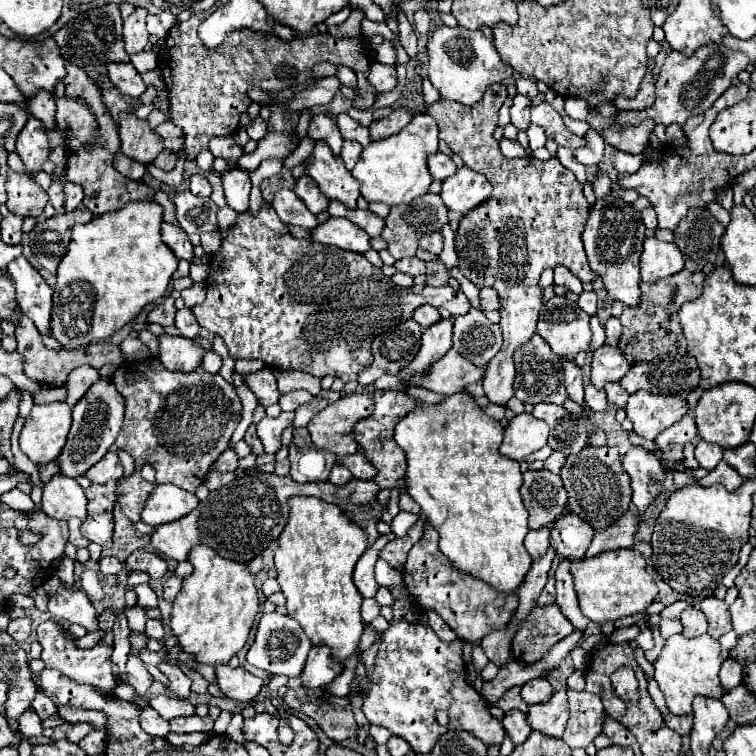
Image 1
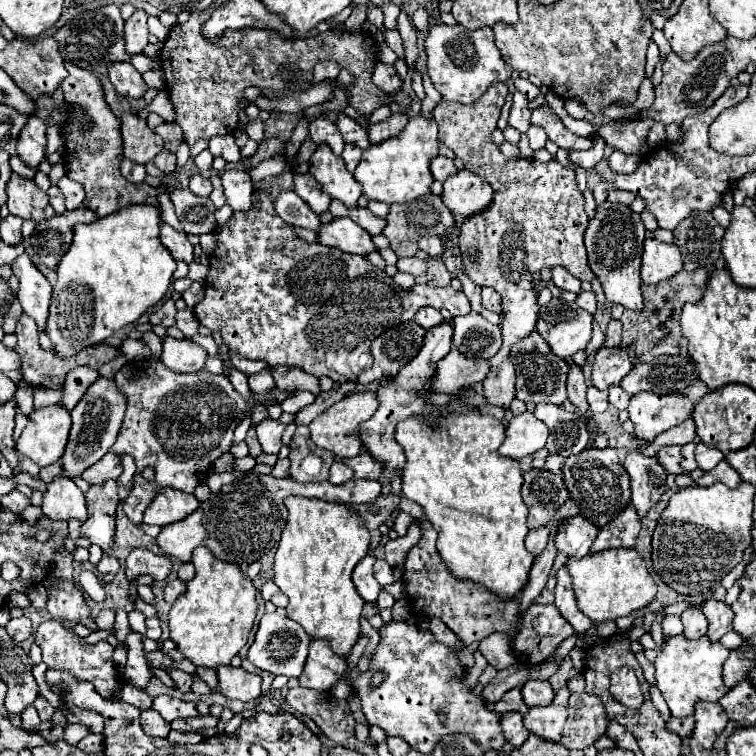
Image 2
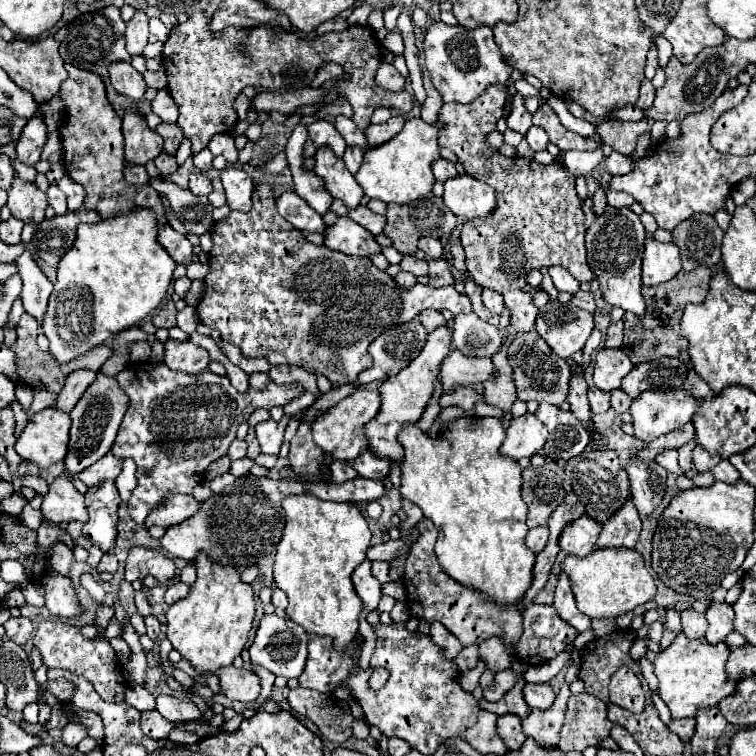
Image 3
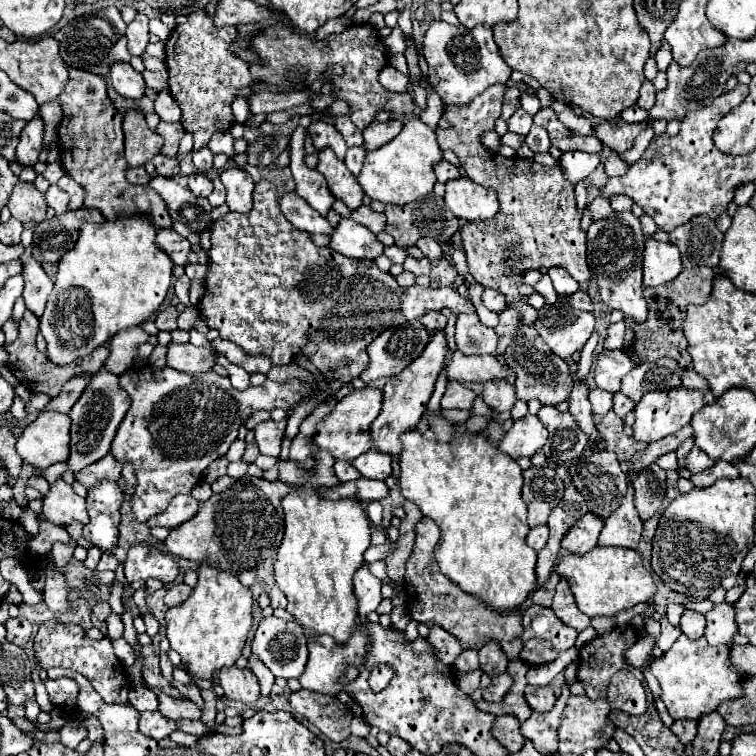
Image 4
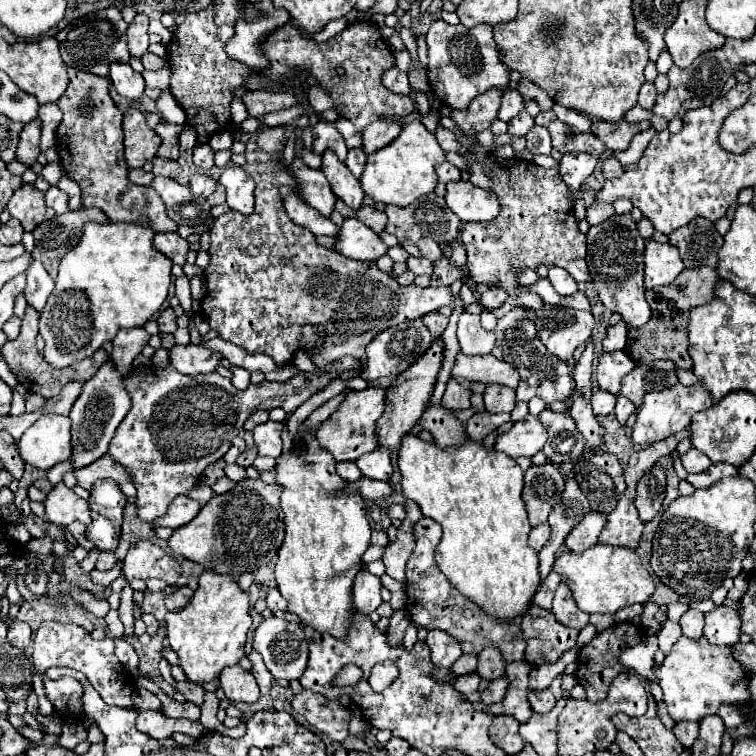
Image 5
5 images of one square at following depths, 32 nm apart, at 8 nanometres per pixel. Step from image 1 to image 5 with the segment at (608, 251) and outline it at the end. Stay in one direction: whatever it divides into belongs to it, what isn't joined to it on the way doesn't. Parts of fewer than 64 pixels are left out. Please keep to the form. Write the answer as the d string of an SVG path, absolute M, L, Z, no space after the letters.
M616 214L608 222L592 226L588 232L588 272L598 292L600 302L610 310L622 316L622 322L628 328L644 326L652 310L644 298L644 240L636 230L636 222L632 222L630 214Z

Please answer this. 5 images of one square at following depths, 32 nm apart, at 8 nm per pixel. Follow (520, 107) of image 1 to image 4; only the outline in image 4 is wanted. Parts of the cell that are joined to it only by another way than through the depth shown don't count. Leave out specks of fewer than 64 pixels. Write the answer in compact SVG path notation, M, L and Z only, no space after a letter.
M518 108L516 114L508 120L508 130L514 132L514 134L526 136L528 130L530 130L530 126L532 126L532 116L524 108Z

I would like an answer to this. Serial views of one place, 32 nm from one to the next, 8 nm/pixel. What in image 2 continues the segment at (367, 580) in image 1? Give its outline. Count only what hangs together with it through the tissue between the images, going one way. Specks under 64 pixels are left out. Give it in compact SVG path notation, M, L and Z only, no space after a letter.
M366 556L366 558L354 568L354 574L352 574L354 586L356 586L358 594L362 596L362 600L364 600L366 604L376 604L378 594L380 594L380 590L382 590L382 586L376 582L374 572L372 572L374 562L376 562L376 558Z

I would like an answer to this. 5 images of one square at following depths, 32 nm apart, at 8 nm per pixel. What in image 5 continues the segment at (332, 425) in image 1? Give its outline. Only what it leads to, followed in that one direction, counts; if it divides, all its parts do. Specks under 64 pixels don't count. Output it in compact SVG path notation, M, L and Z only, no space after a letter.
M370 386L360 392L350 392L340 408L318 426L316 438L324 450L328 450L336 462L358 460L362 454L374 452L378 448L376 438L376 420L382 416L386 406L386 390L378 386Z

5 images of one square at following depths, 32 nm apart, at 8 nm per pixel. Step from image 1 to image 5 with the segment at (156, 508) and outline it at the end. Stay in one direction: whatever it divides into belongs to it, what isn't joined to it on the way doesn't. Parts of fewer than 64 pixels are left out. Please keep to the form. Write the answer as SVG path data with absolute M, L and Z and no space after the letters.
M176 496L172 500L168 512L154 520L154 526L168 526L168 528L182 528L184 524L192 522L200 512L200 502L192 500L190 496Z

